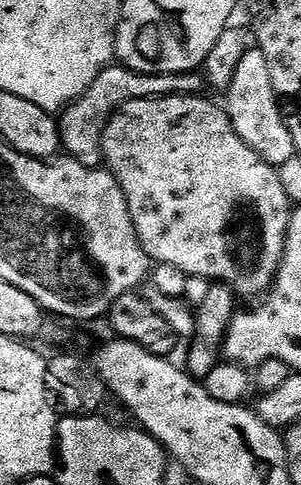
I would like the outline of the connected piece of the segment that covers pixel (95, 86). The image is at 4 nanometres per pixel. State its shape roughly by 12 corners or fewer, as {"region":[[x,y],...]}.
{"region":[[112,63],[62,110],[59,140],[85,167],[104,164],[111,114],[141,97],[199,95],[193,73]]}

